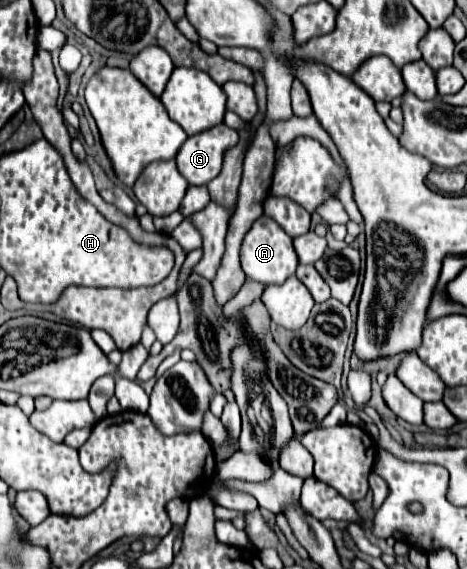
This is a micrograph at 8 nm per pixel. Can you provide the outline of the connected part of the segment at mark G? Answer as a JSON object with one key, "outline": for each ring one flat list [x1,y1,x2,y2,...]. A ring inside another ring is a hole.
{"outline":[[225,124,189,136,175,158,179,172,189,184,211,182,221,172,225,150,235,146,237,140,237,130]]}

